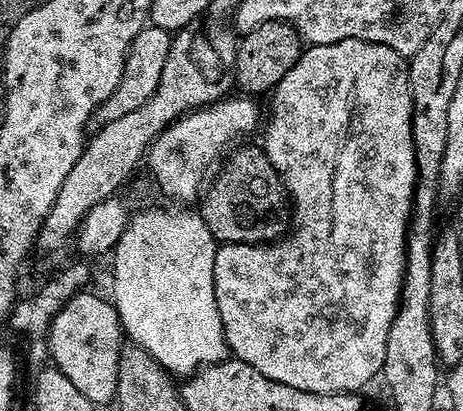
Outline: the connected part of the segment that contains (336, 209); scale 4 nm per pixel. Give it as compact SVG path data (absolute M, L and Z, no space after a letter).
M340 39L340 43L311 45L303 48L292 71L288 71L288 75L284 75L284 79L280 79L280 83L274 86L268 100L270 114L267 117L265 114L264 117L260 147L268 155L272 167L276 167L286 188L286 196L292 206L292 228L278 240L264 245L219 244L214 260L214 290L220 323L226 336L226 347L237 360L248 363L248 367L256 367L260 375L268 375L268 379L276 383L288 383L288 387L296 387L300 391L358 393L382 372L388 327L392 327L392 319L398 310L406 270L406 232L410 230L410 219L414 212L414 188L418 186L412 135L414 104L410 94L408 61L392 51L392 47L360 39Z

